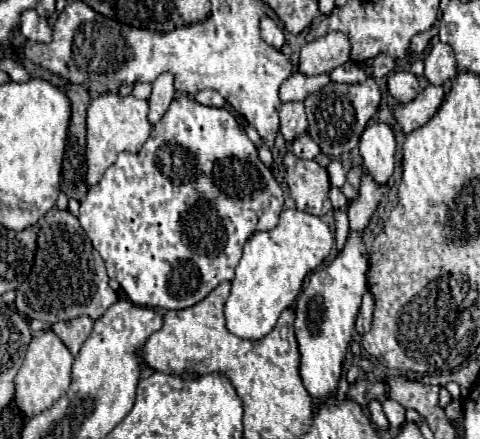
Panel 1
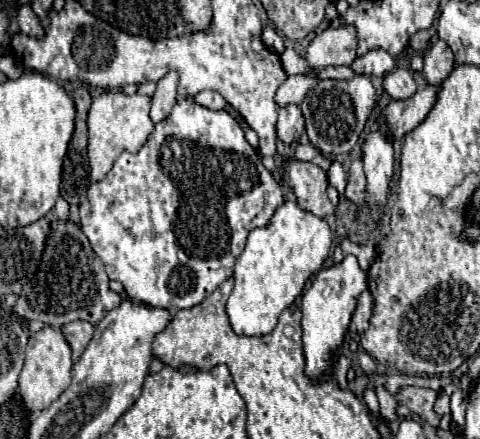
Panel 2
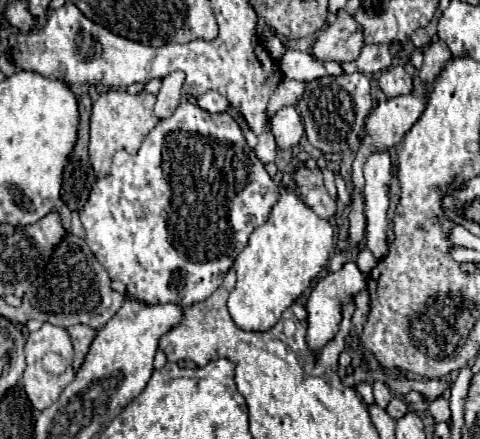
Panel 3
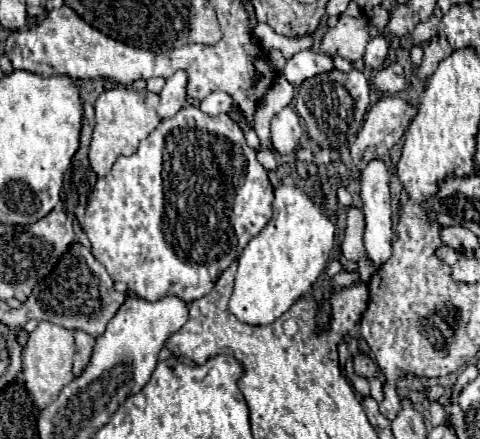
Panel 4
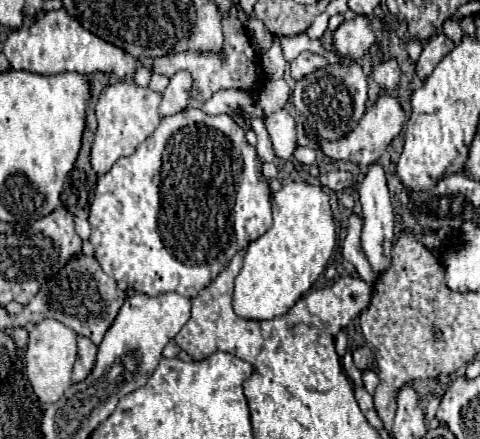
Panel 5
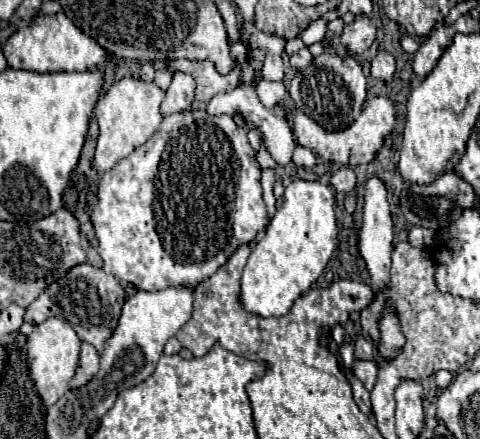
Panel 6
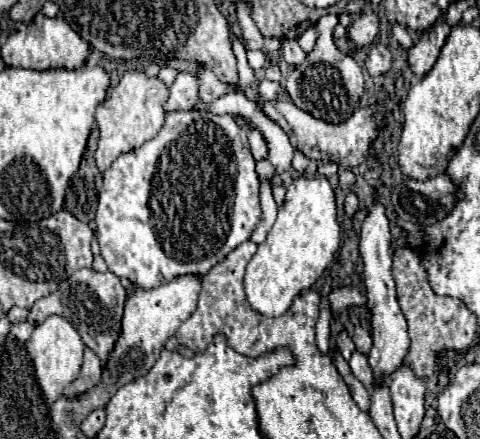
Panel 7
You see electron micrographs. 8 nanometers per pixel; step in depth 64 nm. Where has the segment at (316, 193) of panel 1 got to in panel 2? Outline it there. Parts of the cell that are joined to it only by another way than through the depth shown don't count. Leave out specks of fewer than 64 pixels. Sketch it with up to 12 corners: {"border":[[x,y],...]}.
{"border":[[292,160],[288,176],[300,208],[336,212],[328,178],[310,162]]}

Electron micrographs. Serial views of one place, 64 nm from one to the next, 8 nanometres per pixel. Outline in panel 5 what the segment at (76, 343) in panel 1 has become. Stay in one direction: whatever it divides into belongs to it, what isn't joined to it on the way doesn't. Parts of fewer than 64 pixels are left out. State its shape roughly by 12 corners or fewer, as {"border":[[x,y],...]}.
{"border":[[78,338],[74,384],[84,380],[96,364],[96,344]]}

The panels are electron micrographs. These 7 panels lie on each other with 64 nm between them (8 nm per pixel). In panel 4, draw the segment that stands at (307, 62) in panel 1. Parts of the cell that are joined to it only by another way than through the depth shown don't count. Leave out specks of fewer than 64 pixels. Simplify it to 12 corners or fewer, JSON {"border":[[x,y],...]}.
{"border":[[340,16],[322,52],[356,62],[370,42],[368,18]]}

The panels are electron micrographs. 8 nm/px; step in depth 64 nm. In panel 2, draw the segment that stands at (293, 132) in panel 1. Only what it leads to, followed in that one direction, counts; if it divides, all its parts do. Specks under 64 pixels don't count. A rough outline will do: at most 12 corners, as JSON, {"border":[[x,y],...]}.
{"border":[[290,104],[278,110],[276,134],[294,144],[304,133],[304,116]]}

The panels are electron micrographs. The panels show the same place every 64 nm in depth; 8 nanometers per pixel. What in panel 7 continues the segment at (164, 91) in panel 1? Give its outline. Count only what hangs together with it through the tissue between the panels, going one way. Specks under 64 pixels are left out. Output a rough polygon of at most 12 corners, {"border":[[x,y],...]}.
{"border":[[180,72],[170,86],[166,112],[198,104],[196,74]]}

